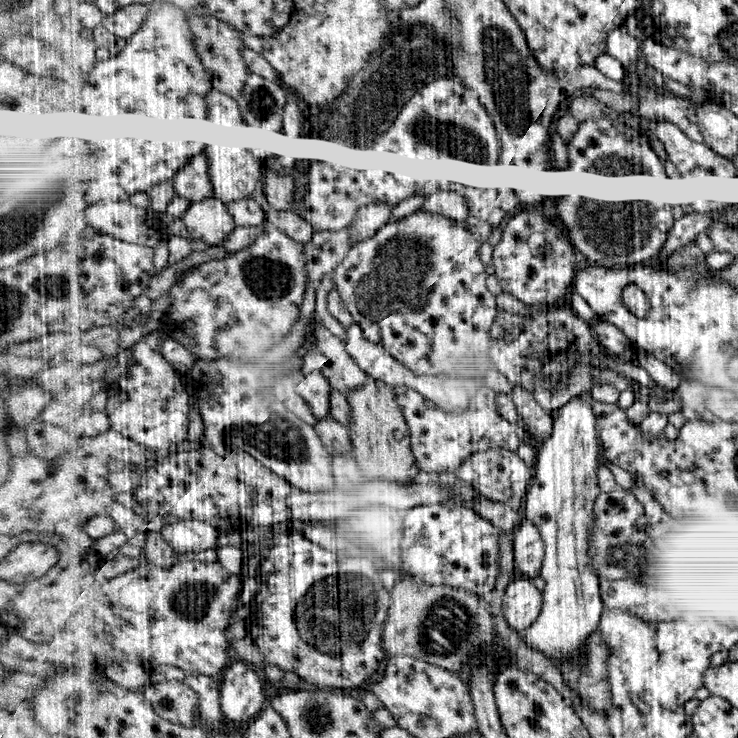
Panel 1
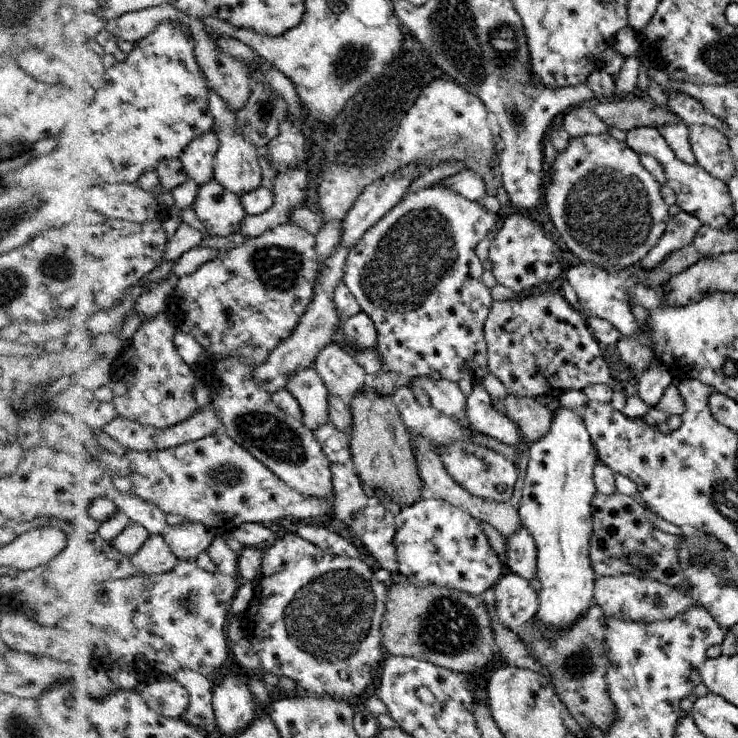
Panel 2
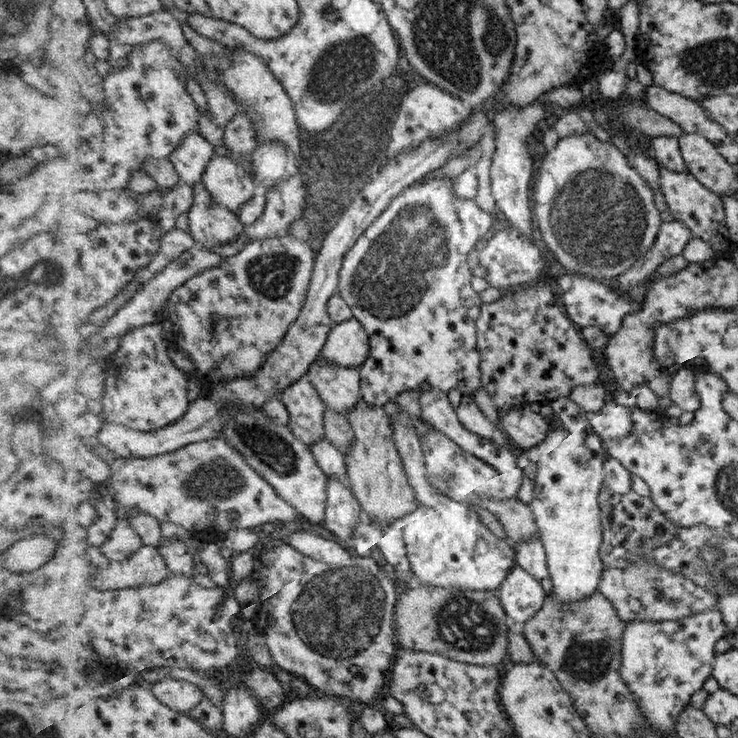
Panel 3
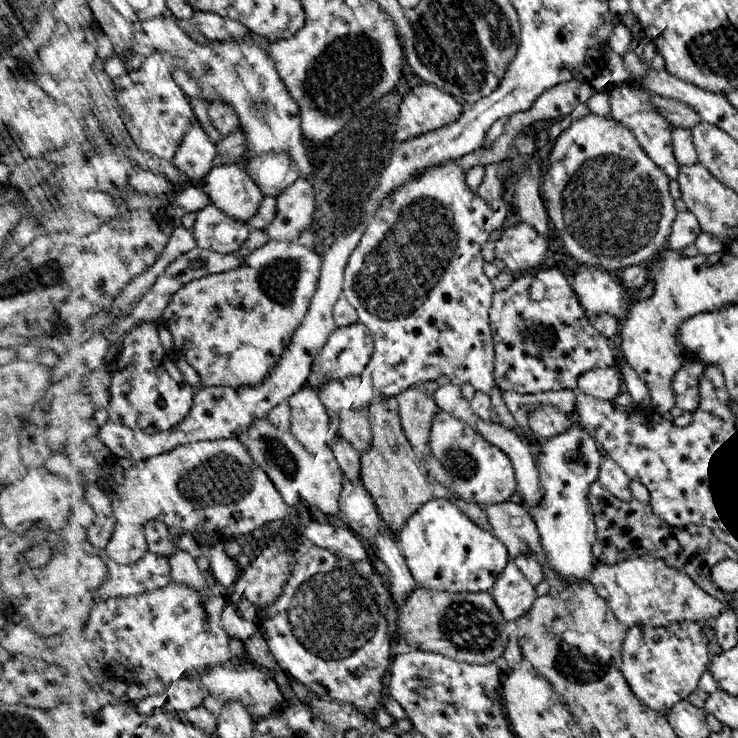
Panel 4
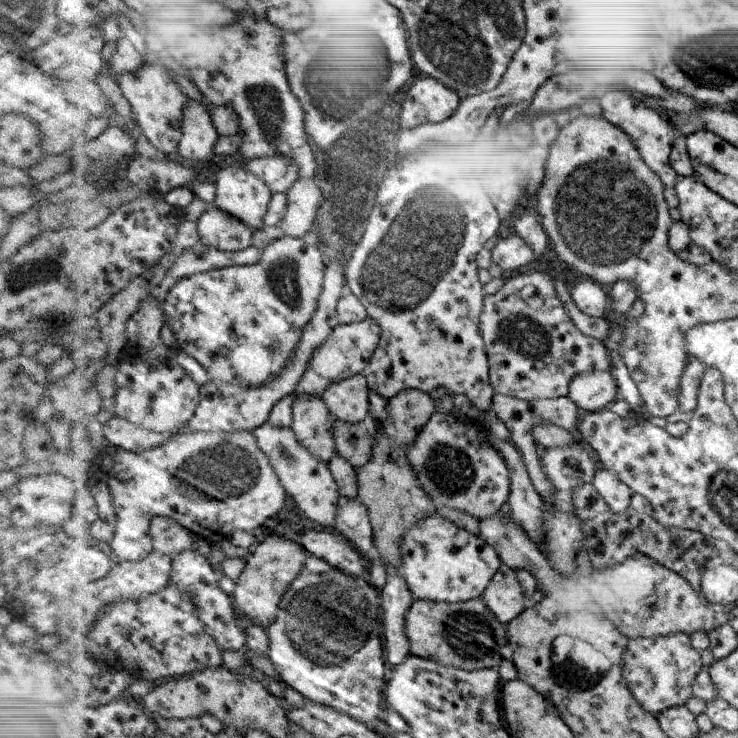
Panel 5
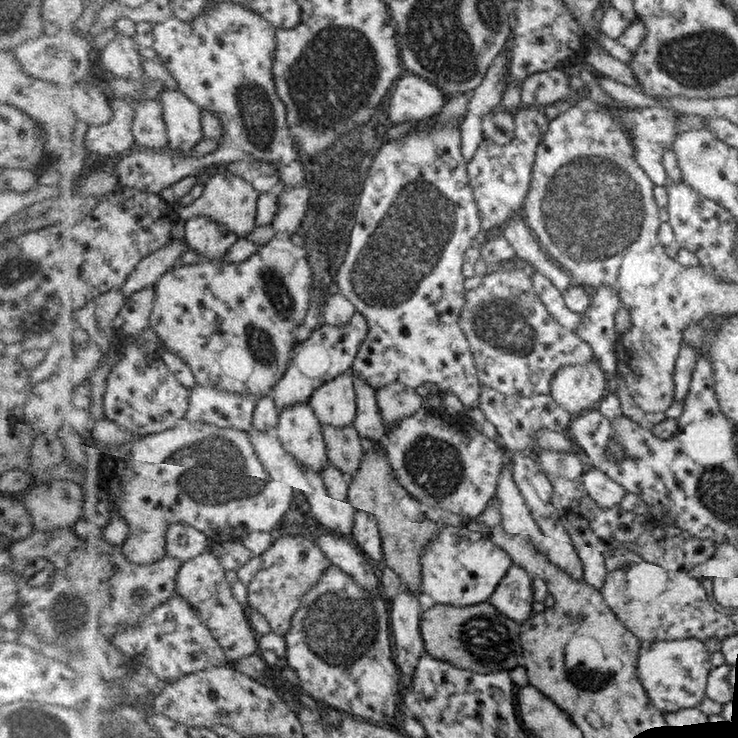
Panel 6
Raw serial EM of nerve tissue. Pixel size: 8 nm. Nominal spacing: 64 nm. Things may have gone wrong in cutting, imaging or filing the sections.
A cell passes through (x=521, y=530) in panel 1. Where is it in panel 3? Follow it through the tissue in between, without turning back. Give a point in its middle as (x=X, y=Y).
(x=531, y=555)

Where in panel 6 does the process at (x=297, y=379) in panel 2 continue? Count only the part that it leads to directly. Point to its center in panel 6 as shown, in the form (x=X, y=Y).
(x=300, y=427)

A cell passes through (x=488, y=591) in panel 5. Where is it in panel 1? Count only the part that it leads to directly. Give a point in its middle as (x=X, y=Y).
(x=522, y=602)

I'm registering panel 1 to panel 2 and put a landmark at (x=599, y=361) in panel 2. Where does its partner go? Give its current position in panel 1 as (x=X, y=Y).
(x=604, y=364)

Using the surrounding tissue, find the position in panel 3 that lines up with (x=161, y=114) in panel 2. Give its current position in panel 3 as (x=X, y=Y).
(x=152, y=119)

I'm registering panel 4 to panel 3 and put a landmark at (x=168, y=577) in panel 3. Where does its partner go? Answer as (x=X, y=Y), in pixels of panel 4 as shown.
(x=172, y=578)

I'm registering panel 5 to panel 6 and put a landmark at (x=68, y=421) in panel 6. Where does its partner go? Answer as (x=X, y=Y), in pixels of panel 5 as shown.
(x=80, y=424)

